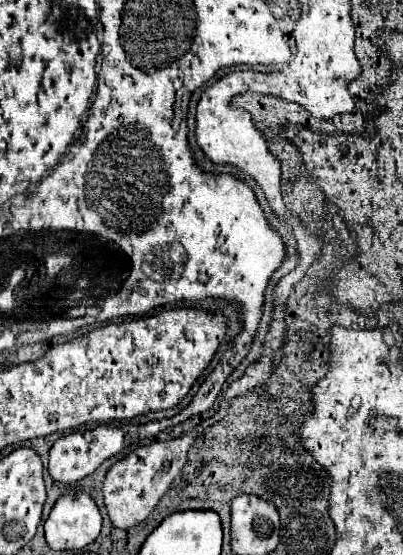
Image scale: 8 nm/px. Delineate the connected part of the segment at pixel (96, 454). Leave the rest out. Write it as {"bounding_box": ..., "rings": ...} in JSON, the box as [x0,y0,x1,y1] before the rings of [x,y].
{"bounding_box":[49,424,125,484],"rings":[[[101,424],[93,430],[71,432],[67,436],[61,436],[49,450],[49,474],[55,482],[73,484],[73,482],[93,474],[107,458],[121,452],[123,450],[123,440],[125,440],[123,430],[115,428],[115,426],[107,426],[107,424]]]}

